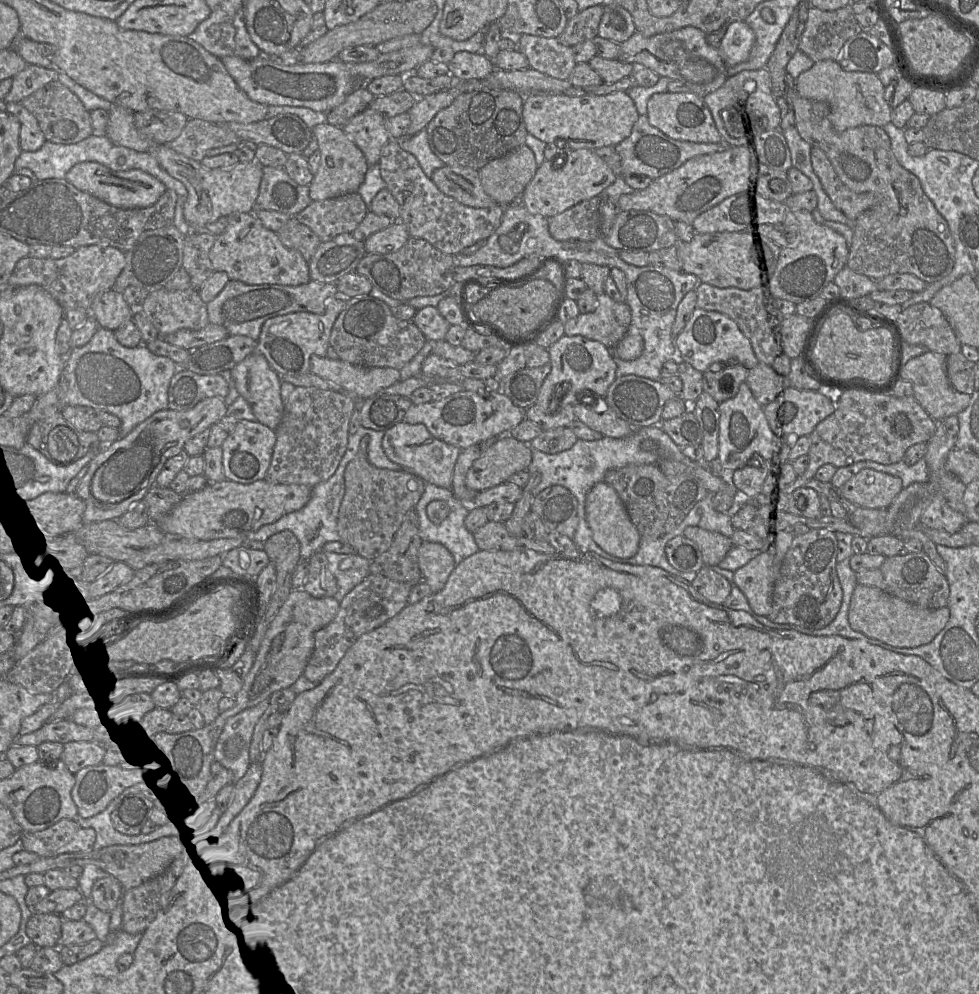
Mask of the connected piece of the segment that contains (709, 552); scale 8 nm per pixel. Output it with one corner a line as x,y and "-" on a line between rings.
689,526
683,531
683,536
698,546
701,551
703,565
718,565
733,547
729,537
717,532
711,532
699,526

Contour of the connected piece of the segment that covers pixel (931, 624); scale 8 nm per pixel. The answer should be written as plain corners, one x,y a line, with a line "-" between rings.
857,585
851,598
848,620
850,627
868,637
891,646
913,648
930,643
946,626
949,608
923,609
891,596
879,588

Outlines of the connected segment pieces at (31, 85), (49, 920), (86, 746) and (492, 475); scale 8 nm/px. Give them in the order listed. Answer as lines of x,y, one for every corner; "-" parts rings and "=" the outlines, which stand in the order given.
28,64
24,70
13,77
12,87
5,96
6,103
21,101
46,84
58,80
55,68
44,68
34,64
=
33,913
26,925
26,934
38,948
58,948
62,917
59,914
=
68,742
64,744
60,759
73,774
102,763
107,749
96,742
=
505,437
474,461
466,476
466,486
474,493
493,488
515,473
527,470
531,461
529,444

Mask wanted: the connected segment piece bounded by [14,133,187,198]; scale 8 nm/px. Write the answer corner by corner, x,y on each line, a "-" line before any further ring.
92,133
89,137
74,144
57,144
47,141
36,151
22,151
15,161
15,171
21,168
30,169
35,181
49,178
63,179
66,173
77,163
98,162
114,171
128,171
139,169
160,180
167,189
174,190
178,196
186,198
187,189
179,180
172,177
164,170
157,159
148,152
138,152
133,149
119,146
110,141
106,136
96,136

